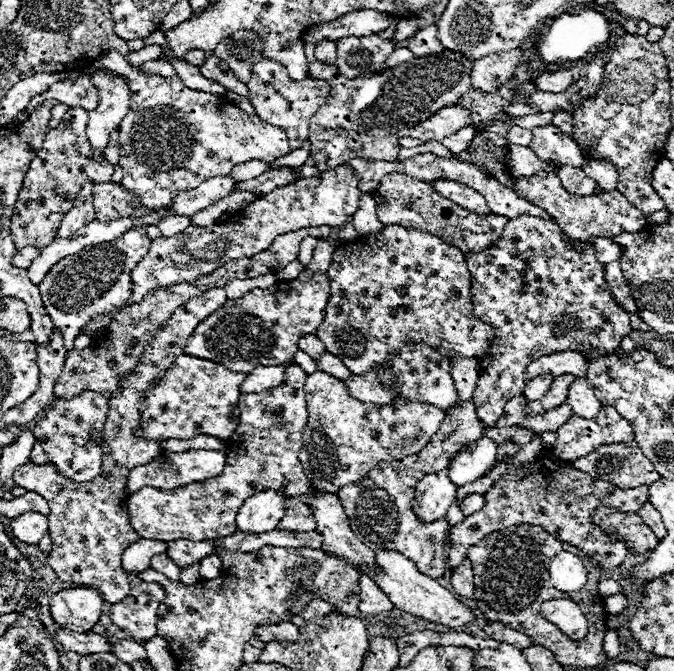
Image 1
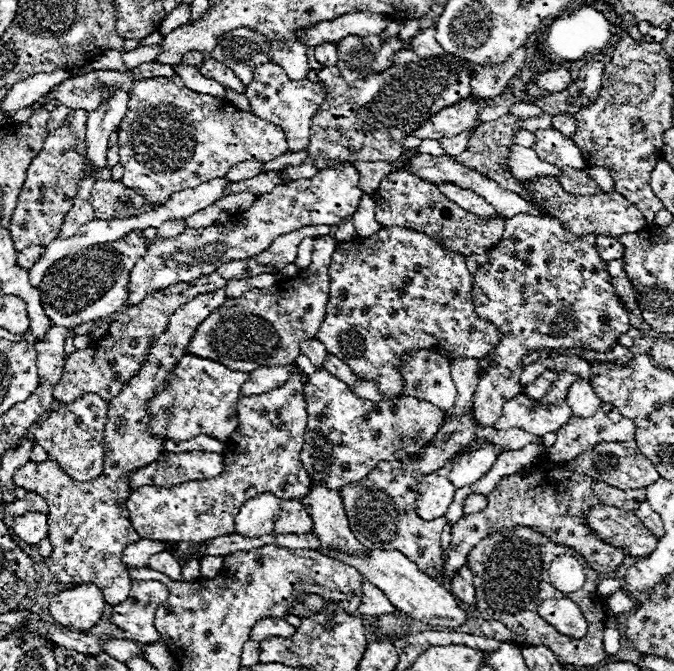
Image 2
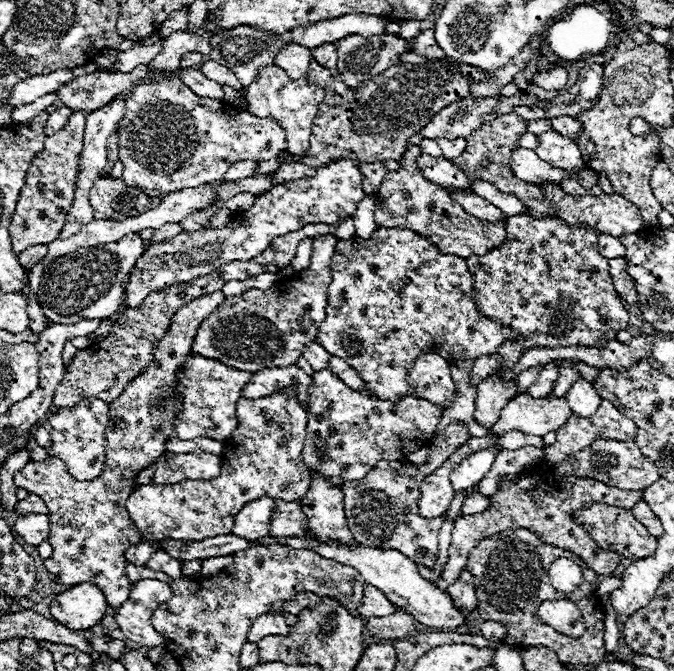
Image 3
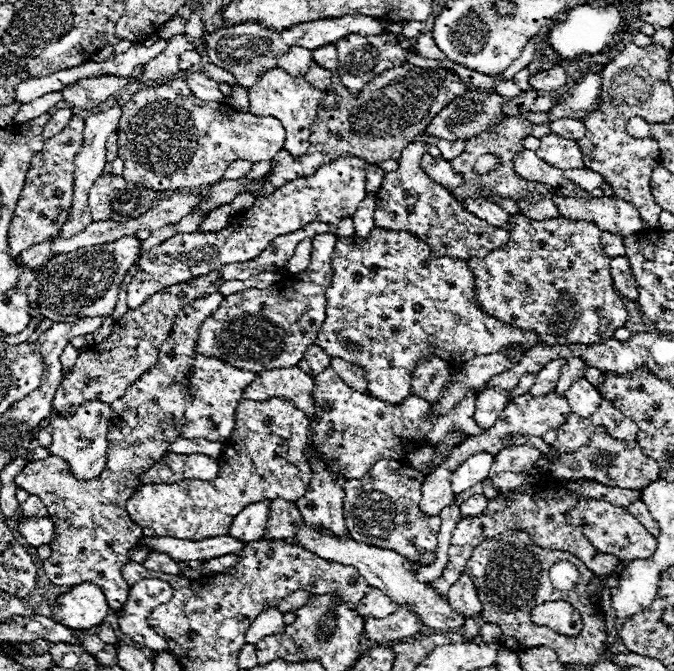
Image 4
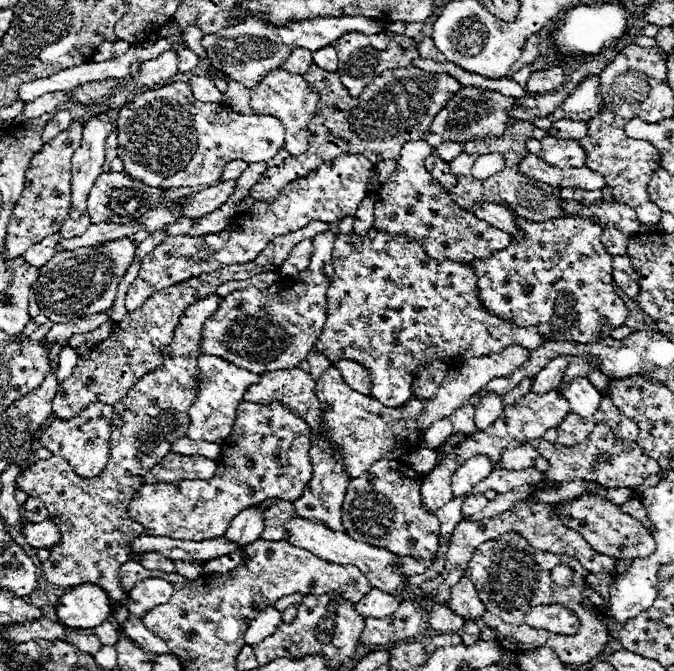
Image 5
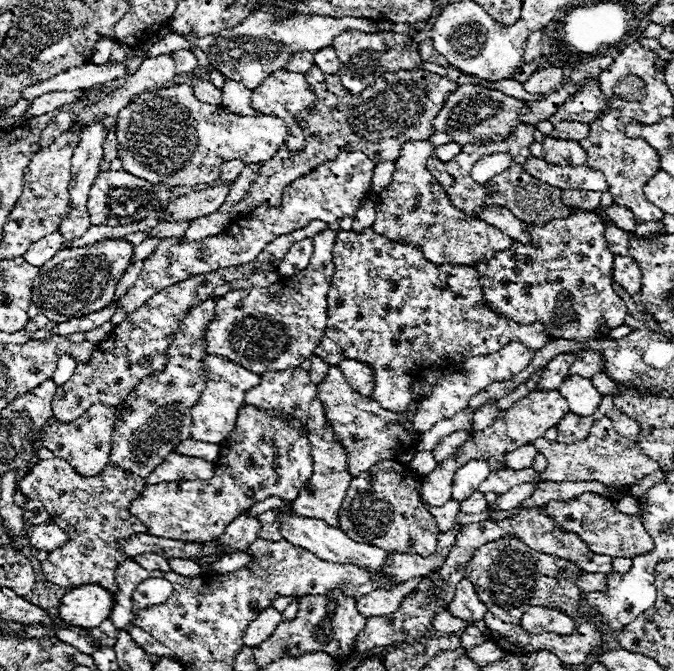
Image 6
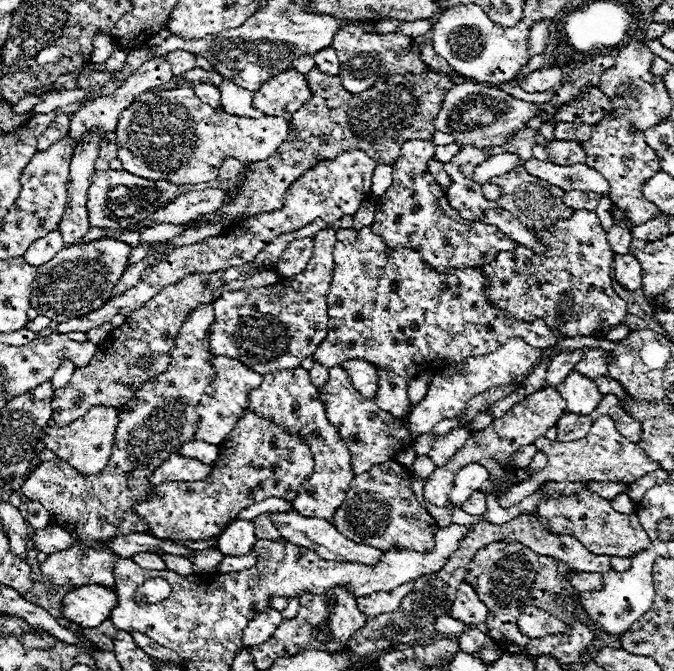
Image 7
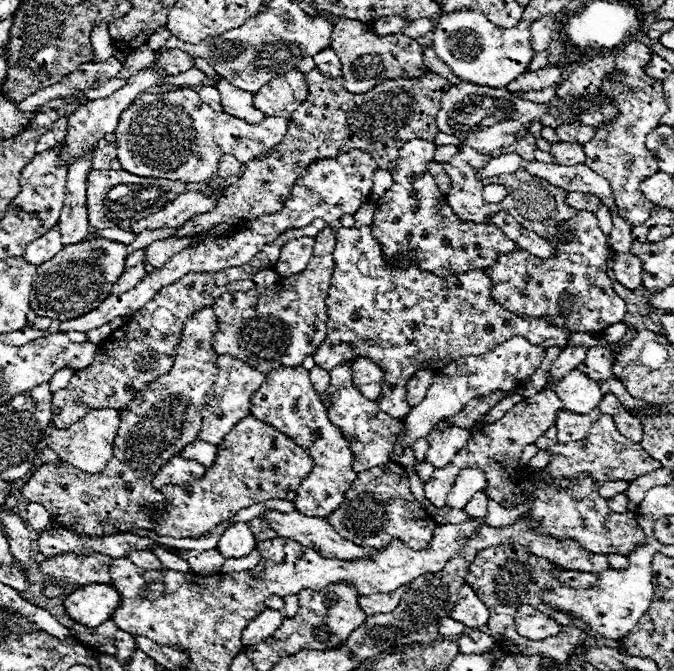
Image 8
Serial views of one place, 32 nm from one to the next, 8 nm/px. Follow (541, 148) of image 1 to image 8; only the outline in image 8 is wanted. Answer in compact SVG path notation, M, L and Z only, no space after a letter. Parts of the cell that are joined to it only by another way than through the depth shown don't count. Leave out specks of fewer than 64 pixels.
M572 142L552 144L550 154L554 156L554 162L562 164L562 166L574 166L574 164L584 164L586 162L584 148L580 144L572 144Z

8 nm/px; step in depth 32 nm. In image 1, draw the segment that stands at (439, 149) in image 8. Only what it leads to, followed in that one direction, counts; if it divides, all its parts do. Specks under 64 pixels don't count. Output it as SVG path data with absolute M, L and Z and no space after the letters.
M466 126L466 128L458 130L454 136L446 136L446 138L442 140L442 144L444 144L448 150L452 150L454 154L460 154L460 152L464 152L464 150L470 146L470 140L474 138L474 132L476 132L474 126Z

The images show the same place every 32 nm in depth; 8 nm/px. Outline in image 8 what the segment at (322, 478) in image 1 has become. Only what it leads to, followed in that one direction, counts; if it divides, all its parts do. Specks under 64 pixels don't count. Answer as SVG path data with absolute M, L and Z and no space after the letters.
M340 364L330 370L330 384L326 388L326 396L332 400L332 408L328 408L330 422L340 428L342 436L346 436L350 450L354 452L354 470L360 474L374 466L382 466L390 460L390 452L394 450L396 440L404 434L402 420L394 419L382 412L378 404L364 398L352 384L350 368Z

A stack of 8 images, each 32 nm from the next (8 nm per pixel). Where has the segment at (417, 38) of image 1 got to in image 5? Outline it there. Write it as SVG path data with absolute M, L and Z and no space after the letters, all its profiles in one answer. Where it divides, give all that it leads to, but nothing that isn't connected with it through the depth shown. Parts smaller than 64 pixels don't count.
M424 36L424 38L418 40L418 52L420 52L422 58L430 58L430 60L436 60L436 62L444 62L446 60L442 56L442 52L438 52L438 48L434 46L430 36Z

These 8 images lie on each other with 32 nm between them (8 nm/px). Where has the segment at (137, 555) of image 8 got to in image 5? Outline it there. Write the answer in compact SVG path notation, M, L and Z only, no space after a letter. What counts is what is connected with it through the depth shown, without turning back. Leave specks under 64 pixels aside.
M148 552L142 556L140 564L146 568L146 570L160 570L160 572L166 572L166 574L172 574L176 572L174 568L174 562L166 556L158 556L158 552Z

